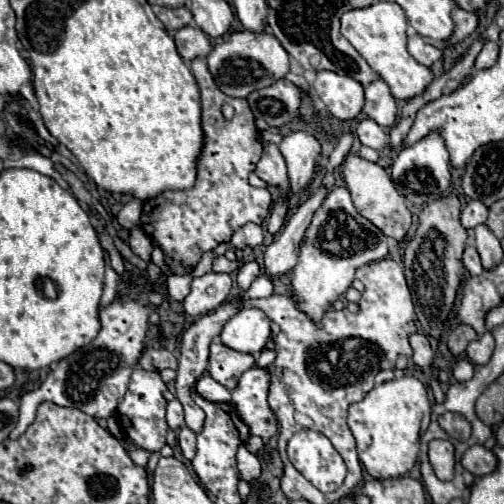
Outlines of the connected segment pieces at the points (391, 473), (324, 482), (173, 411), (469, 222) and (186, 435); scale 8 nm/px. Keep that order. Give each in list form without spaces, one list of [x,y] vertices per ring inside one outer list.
[[[410,375],[376,385],[362,401],[348,409],[348,425],[356,439],[358,459],[376,479],[400,477],[416,465],[420,451],[422,419],[430,413],[426,387]]]
[[[298,431],[288,441],[288,459],[322,493],[336,491],[346,477],[346,463],[330,439],[318,431]]]
[[[174,399],[174,401],[168,403],[166,423],[168,423],[168,427],[170,427],[172,431],[176,431],[176,429],[180,429],[180,427],[184,425],[184,411],[182,411],[182,405],[180,405],[178,399]]]
[[[476,199],[468,201],[466,207],[462,209],[460,217],[462,217],[462,225],[466,229],[474,229],[476,225],[486,223],[486,219],[488,219],[488,207],[484,203],[478,203]]]
[[[184,425],[178,433],[178,445],[180,445],[184,457],[190,461],[194,457],[194,449],[196,449],[196,433]]]

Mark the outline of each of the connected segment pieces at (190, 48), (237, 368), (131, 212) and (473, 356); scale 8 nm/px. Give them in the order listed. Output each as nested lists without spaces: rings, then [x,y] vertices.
[[[194,25],[178,29],[174,33],[174,41],[176,41],[180,57],[186,63],[190,63],[192,59],[204,59],[212,51],[208,37],[198,27],[194,27]]]
[[[218,339],[210,343],[210,359],[208,359],[208,373],[214,381],[224,385],[226,389],[234,389],[240,375],[254,365],[254,357],[248,353],[238,353]]]
[[[133,198],[128,203],[124,204],[116,216],[116,220],[124,227],[132,227],[138,225],[140,220],[140,200]]]
[[[486,331],[480,339],[472,341],[472,343],[466,347],[468,359],[470,359],[472,363],[478,363],[478,365],[488,363],[490,357],[492,357],[492,353],[494,353],[494,337],[492,337],[492,333],[488,333],[488,331]]]

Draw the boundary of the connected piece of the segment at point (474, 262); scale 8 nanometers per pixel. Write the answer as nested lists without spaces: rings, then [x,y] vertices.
[[[468,245],[466,249],[464,249],[464,253],[462,253],[462,263],[464,263],[464,267],[466,267],[466,271],[470,273],[470,275],[480,275],[484,269],[482,269],[482,263],[480,263],[480,255],[478,255],[478,251],[476,251],[476,247],[474,245]]]

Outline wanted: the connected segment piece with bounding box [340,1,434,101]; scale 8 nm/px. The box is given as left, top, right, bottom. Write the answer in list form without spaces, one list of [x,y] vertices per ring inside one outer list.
[[[376,1],[366,9],[348,11],[342,15],[342,35],[352,43],[352,47],[366,59],[366,63],[388,83],[390,93],[400,99],[408,101],[424,93],[424,89],[432,83],[434,73],[430,67],[418,63],[406,47],[406,15],[402,7],[388,1]]]

